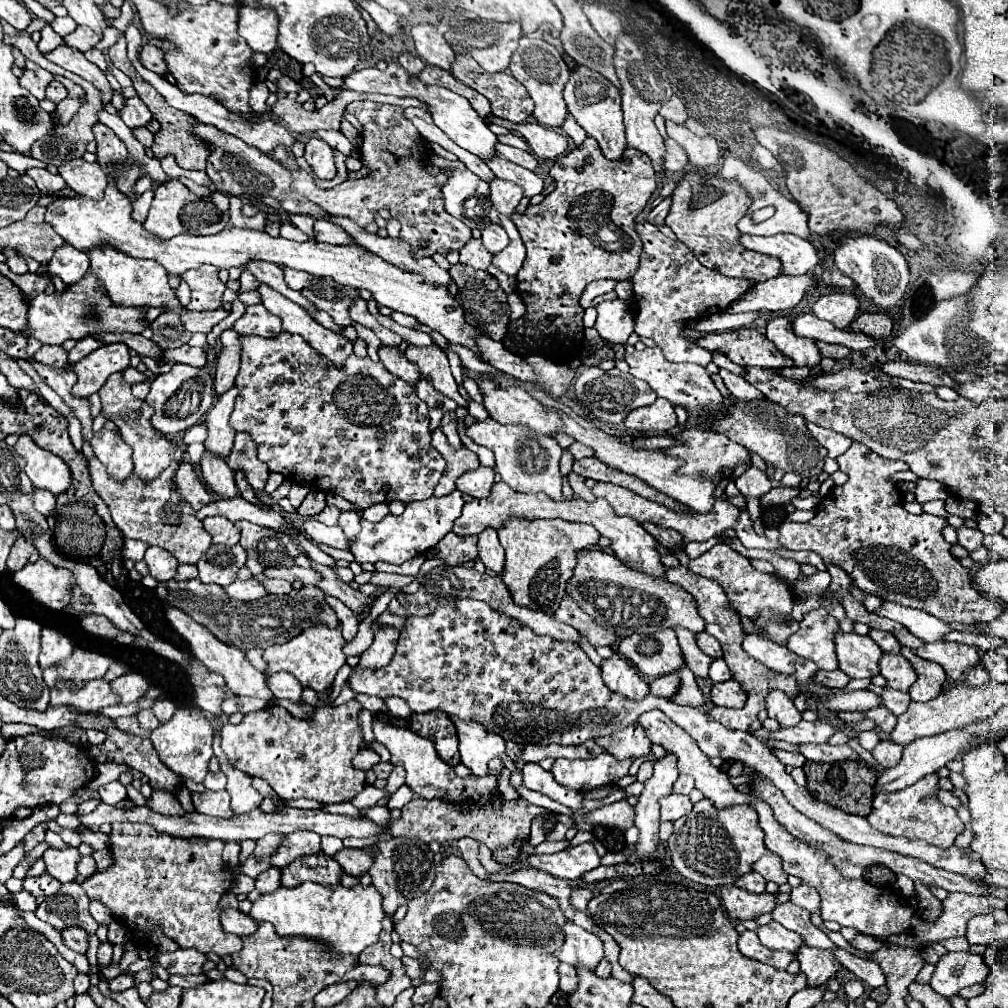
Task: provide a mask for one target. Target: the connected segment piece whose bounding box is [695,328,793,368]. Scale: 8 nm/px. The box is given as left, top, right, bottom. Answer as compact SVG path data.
M741 328L721 334L705 334L695 340L697 346L709 352L721 352L739 366L761 366L761 368L785 368L793 366L763 334L757 330Z

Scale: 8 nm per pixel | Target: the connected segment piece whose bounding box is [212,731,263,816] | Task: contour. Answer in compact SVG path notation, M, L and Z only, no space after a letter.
M220 731L215 733L213 740L214 756L220 764L220 769L227 776L227 792L231 794L231 810L235 816L243 814L243 812L251 812L253 808L259 808L259 804L263 802L263 796L251 786L251 776L245 772L239 772L229 761L225 752L223 752L220 744Z

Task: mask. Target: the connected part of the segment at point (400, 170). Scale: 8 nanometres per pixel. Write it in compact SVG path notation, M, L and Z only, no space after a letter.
M351 102L345 108L347 114L353 114L363 130L361 130L361 164L365 168L369 168L369 174L363 176L361 180L347 180L331 190L321 190L315 186L313 178L305 172L305 170L293 170L293 190L301 196L305 196L307 200L315 202L317 206L321 206L325 212L333 214L333 216L345 216L353 222L357 222L361 228L367 226L369 222L375 220L377 212L381 208L389 208L391 216L397 218L401 222L401 240L411 244L411 254L417 258L423 256L433 256L435 252L447 256L453 250L461 250L469 240L471 240L471 230L457 218L453 218L447 210L445 210L445 202L441 200L441 188L445 186L445 180L449 178L445 172L439 172L437 176L431 176L425 168L427 168L427 160L429 160L429 148L427 142L421 138L421 134L413 128L413 124L403 116L403 110L399 106L389 106L389 104L377 104L377 102Z

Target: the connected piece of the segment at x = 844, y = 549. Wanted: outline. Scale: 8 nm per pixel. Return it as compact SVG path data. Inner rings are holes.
M853 442L853 446L837 458L839 470L849 476L843 486L835 486L817 506L815 518L799 528L787 528L787 522L779 528L779 544L787 550L813 550L817 552L825 564L837 564L843 568L851 580L867 594L875 594L883 600L897 602L909 608L921 608L943 622L961 622L961 624L977 624L977 622L991 622L999 618L1001 606L991 602L989 596L975 590L971 584L971 576L967 568L953 558L951 544L945 542L941 530L947 526L945 518L921 514L915 516L903 508L903 494L891 476L901 470L909 470L905 462L887 460L869 450L865 444Z

